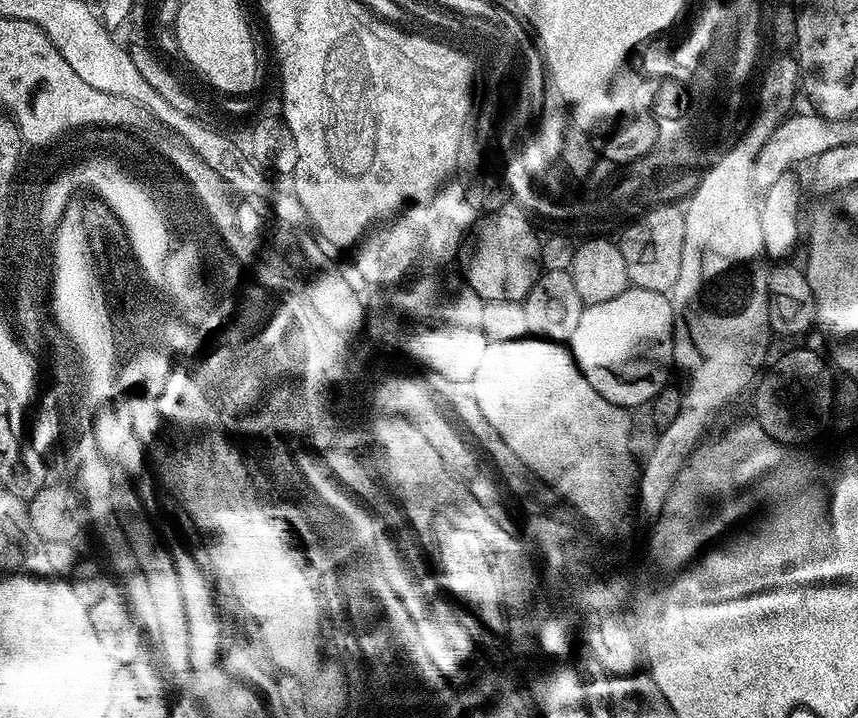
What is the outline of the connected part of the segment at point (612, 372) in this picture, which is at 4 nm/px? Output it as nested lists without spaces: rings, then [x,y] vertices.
[[[629,286],[618,298],[610,302],[590,304],[582,310],[578,326],[570,341],[570,351],[580,367],[580,373],[610,402],[619,408],[635,410],[639,404],[651,405],[652,399],[669,383],[668,371],[673,371],[672,362],[672,301],[663,292],[642,290]]]

